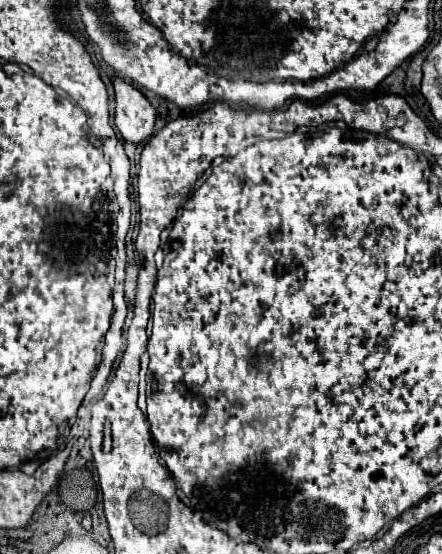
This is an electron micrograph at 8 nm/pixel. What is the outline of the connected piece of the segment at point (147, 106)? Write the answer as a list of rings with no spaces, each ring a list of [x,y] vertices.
[[[112,78],[114,86],[114,124],[124,140],[128,142],[144,142],[152,130],[156,112],[146,96],[134,88],[132,84],[124,82],[122,78]]]

